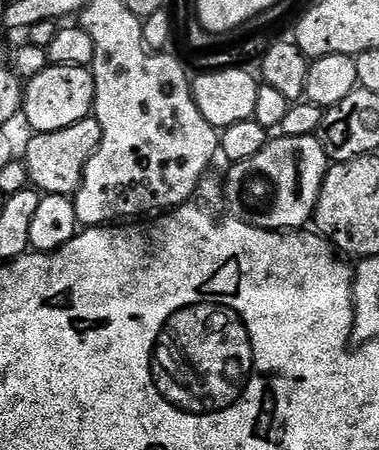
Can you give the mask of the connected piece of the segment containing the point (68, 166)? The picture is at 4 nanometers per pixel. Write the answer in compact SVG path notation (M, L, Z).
M93 118L76 122L76 126L68 126L64 130L36 132L29 137L26 144L24 163L30 175L30 184L39 193L47 196L73 197L82 187L84 170L88 162L98 153L102 141L102 127Z

